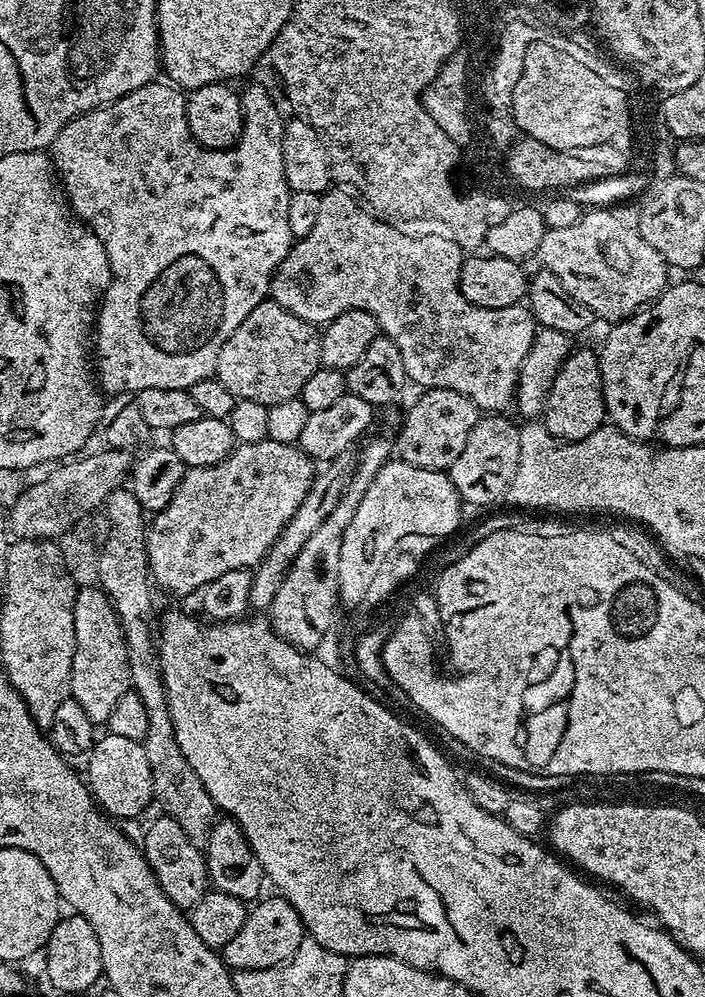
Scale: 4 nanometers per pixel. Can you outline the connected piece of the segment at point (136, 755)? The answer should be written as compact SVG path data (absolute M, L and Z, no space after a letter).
M108 732L104 737L97 739L87 753L88 772L86 771L86 783L92 789L97 803L113 818L120 816L140 816L148 808L148 803L153 803L154 793L152 790L152 770L150 758L146 756L143 743L130 738L118 738L118 734Z

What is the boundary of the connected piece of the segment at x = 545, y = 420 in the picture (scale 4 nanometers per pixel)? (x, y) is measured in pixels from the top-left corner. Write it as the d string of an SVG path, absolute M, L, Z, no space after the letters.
M573 351L560 368L552 382L547 394L547 403L542 411L542 423L549 435L555 436L561 442L574 440L585 440L590 434L597 432L606 420L606 409L604 407L604 378L600 375L600 361L597 353Z

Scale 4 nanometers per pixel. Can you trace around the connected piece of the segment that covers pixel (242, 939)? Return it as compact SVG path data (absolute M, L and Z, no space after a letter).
M272 894L269 900L261 899L249 911L242 930L238 930L238 934L234 934L234 938L230 938L222 949L222 959L229 969L241 972L277 968L279 964L287 964L291 960L305 939L304 923L300 921L292 903L279 894Z

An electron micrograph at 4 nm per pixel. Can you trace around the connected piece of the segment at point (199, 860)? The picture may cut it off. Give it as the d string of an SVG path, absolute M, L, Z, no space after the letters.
M160 814L160 817L148 828L148 833L142 839L142 851L148 858L148 864L156 871L161 886L169 898L179 908L191 910L205 892L209 891L208 861L201 845L195 844L182 830L182 826L174 817Z

